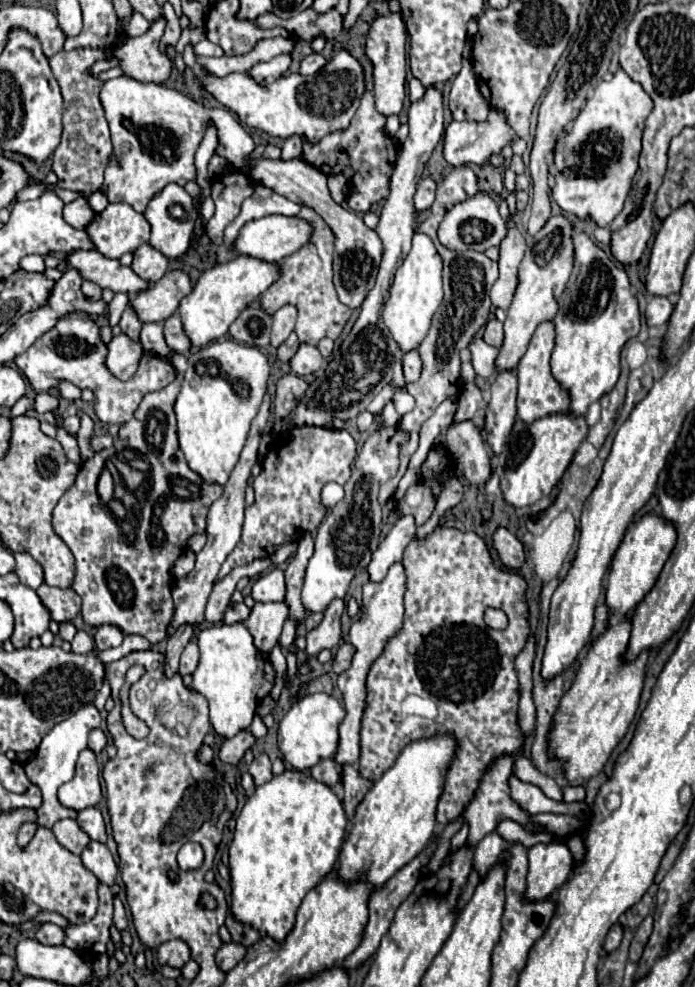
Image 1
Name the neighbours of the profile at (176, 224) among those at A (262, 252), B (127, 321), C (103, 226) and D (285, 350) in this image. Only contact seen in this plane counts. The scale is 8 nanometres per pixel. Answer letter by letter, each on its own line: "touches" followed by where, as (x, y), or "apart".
A: apart
B: apart
C: touches (149, 225)
D: apart

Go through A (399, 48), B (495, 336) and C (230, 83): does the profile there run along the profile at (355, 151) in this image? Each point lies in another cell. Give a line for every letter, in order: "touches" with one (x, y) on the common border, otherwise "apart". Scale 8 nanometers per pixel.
A: touches (375, 106)
B: apart
C: touches (338, 130)

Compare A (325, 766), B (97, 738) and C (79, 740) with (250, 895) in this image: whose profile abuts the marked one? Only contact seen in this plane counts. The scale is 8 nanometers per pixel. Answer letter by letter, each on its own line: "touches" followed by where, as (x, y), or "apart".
A: touches (318, 780)
B: apart
C: apart

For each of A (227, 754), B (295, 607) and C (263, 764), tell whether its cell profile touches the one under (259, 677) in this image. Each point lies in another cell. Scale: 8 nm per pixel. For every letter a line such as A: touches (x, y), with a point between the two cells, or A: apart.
A: touches (236, 734)
B: apart
C: apart

